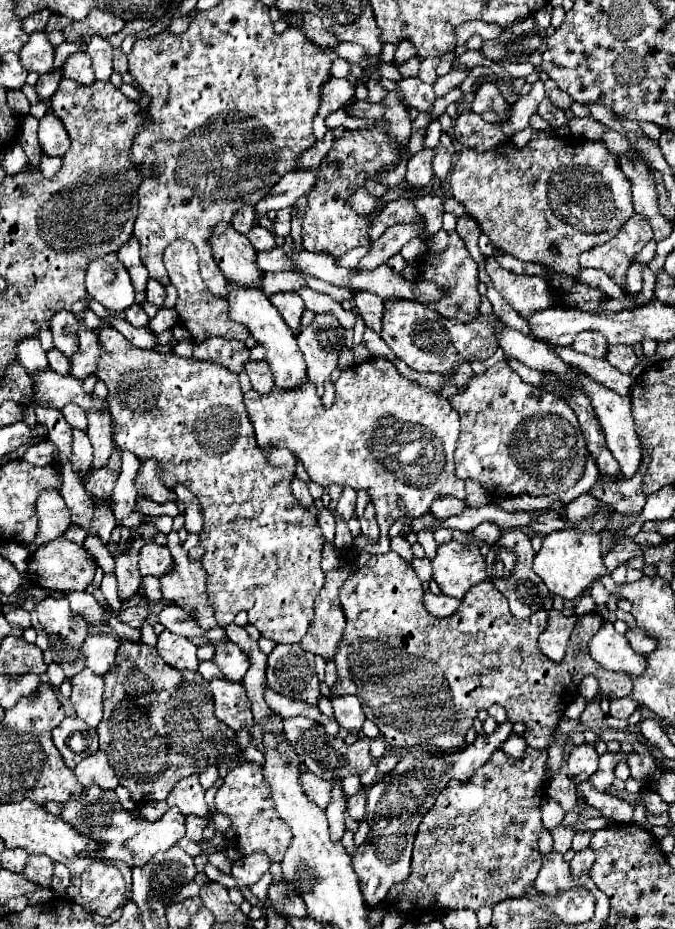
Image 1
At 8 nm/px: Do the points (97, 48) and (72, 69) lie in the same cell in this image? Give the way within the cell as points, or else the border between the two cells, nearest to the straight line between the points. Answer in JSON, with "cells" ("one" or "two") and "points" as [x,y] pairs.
{"cells":"two","points":[[84,48],[85,52],[88,54],[88,57],[91,59],[91,66],[92,71],[94,72],[95,82]]}

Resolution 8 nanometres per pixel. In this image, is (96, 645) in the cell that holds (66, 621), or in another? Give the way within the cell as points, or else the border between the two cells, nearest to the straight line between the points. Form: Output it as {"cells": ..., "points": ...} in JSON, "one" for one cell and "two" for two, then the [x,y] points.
{"cells":"two","points":[[85,668],[85,659],[83,656],[82,648],[84,641],[87,639],[88,635]]}

